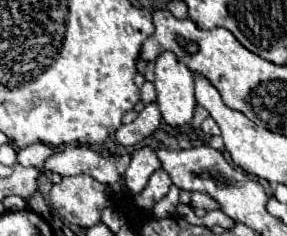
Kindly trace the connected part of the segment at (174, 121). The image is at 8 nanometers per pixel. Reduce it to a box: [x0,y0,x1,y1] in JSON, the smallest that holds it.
[156,52,194,126]

